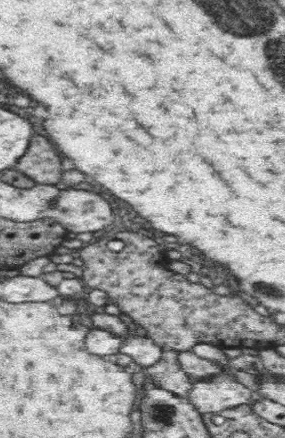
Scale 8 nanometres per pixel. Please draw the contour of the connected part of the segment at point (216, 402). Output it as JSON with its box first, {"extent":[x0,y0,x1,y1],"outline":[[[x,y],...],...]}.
{"extent":[185,373,254,415],"outline":[[[229,373],[193,383],[185,398],[198,413],[205,415],[250,403],[254,395]]]}

